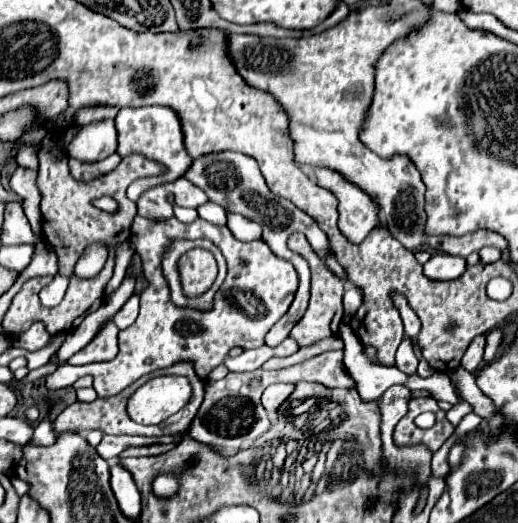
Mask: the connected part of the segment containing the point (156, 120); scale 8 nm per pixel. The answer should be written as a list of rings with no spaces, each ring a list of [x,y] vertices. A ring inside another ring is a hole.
[[[126,107],[126,109],[118,111],[114,121],[116,121],[116,129],[118,129],[118,151],[116,153],[120,157],[126,157],[130,153],[142,153],[146,157],[154,157],[156,161],[160,161],[168,169],[162,177],[154,177],[154,179],[146,177],[146,179],[138,179],[136,183],[132,183],[128,189],[130,201],[136,203],[138,197],[144,191],[148,191],[150,187],[180,179],[188,171],[188,167],[192,165],[192,157],[186,153],[186,147],[184,147],[182,123],[180,123],[178,113],[174,113],[174,109],[170,109],[170,107],[138,107],[138,109]]]

